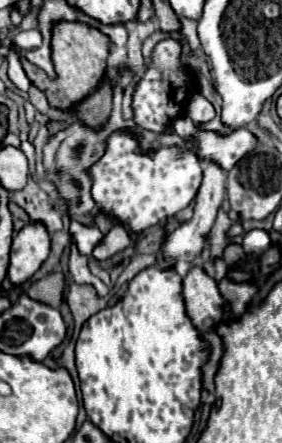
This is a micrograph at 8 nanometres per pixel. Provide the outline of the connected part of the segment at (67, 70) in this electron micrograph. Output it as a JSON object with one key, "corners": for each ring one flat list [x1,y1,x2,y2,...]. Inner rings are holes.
{"corners":[[57,21,53,23,53,31,51,31,51,59,57,77,43,81,41,85,37,83,35,87,39,87,47,95,51,107,65,111,99,85,107,67,105,65,107,53,109,53,109,37,103,35,99,29,93,29,87,23,79,23,79,21],[61,39,69,43,61,43]]}

